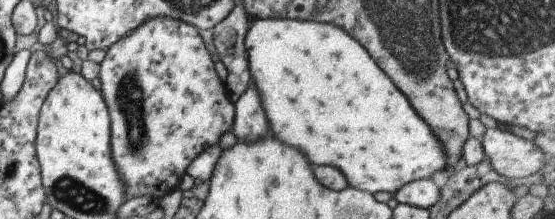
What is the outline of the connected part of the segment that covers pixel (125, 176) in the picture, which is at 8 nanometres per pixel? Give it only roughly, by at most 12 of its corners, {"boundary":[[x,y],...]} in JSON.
{"boundary":[[159,16],[97,75],[124,202],[233,129],[197,27]]}

